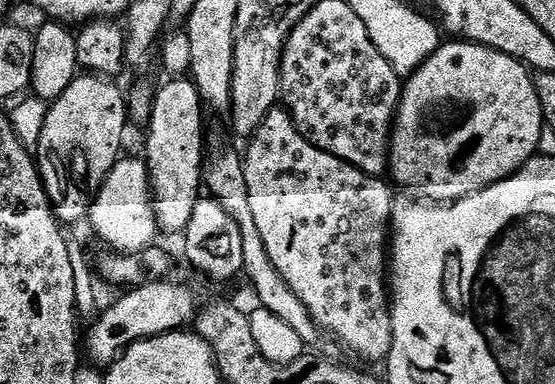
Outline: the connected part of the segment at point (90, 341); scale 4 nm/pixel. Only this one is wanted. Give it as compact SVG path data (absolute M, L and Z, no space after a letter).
M175 278L155 280L140 288L122 293L123 297L112 308L98 313L91 333L85 336L85 352L92 356L99 366L110 366L138 340L148 340L154 336L163 336L166 332L186 329L194 321L200 307L195 301L195 292L187 284L178 284Z

